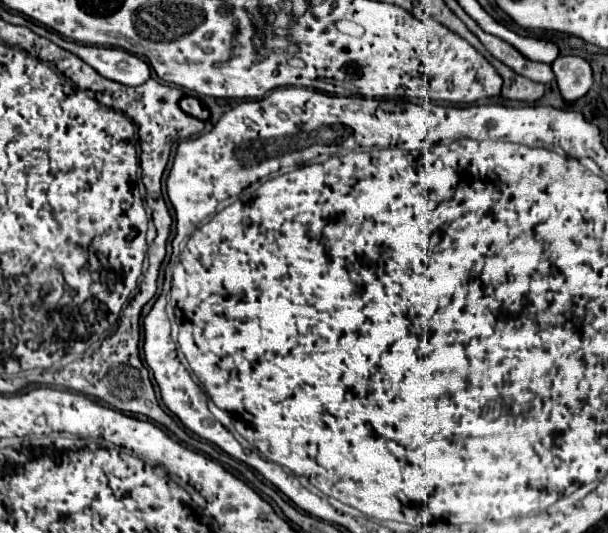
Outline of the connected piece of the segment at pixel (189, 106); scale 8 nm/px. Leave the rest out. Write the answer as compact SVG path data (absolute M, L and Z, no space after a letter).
M184 96L182 102L180 102L180 108L182 108L186 114L190 114L190 116L194 116L194 118L198 118L198 120L208 120L208 118L210 118L208 108L204 108L198 98Z

